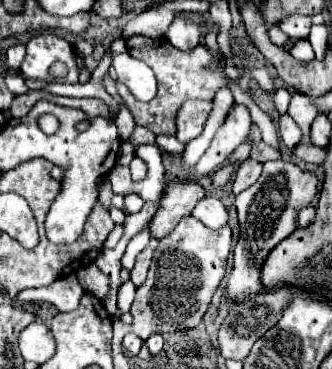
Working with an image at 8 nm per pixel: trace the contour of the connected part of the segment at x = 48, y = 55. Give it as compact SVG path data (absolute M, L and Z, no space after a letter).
M36 34L26 44L26 58L20 66L22 74L26 74L32 80L44 80L44 82L56 82L48 74L50 66L60 60L68 66L68 74L64 78L58 78L62 82L78 82L78 68L74 60L74 46L56 34Z

